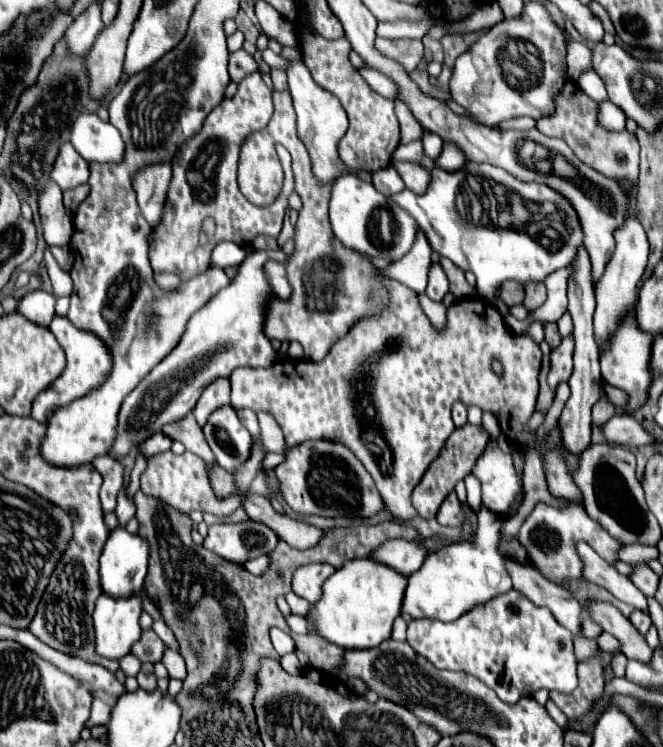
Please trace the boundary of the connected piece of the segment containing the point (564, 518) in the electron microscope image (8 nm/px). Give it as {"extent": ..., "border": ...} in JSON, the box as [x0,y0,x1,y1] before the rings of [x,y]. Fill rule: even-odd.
{"extent":[517,500,623,584],"border":[[[569,500],[565,508],[555,508],[551,504],[537,502],[533,512],[521,524],[517,540],[521,542],[521,546],[525,546],[529,564],[535,570],[539,570],[547,580],[557,582],[557,584],[565,584],[565,582],[583,578],[583,562],[575,550],[577,542],[581,542],[581,540],[587,542],[611,566],[619,560],[617,550],[623,548],[623,544],[613,540],[599,522],[595,522],[593,518],[587,516],[585,508],[577,500]]]}

